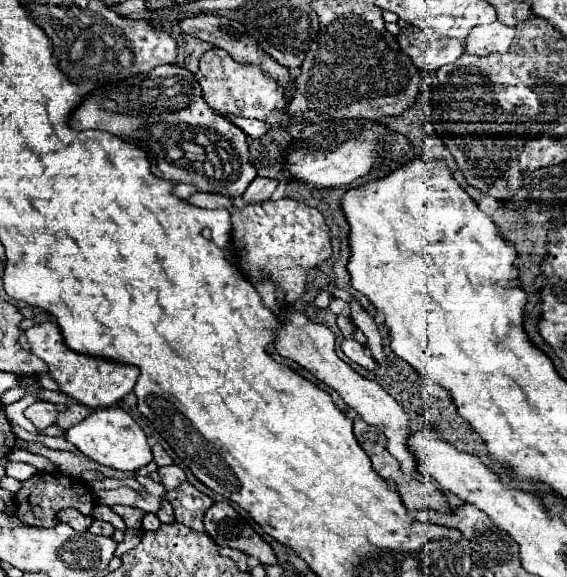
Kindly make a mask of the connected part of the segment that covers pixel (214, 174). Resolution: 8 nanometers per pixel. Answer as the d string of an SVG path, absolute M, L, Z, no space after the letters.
M161 65L151 69L149 73L139 73L127 77L125 81L93 89L81 99L77 109L69 115L67 125L77 131L105 131L127 143L139 145L151 161L153 175L173 183L193 183L199 191L239 197L257 177L255 167L249 163L249 147L245 133L239 127L235 127L229 119L217 115L201 97L201 85L195 81L193 73L177 65Z

